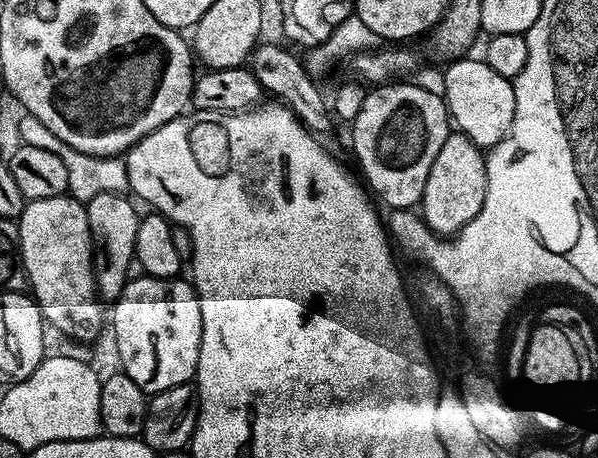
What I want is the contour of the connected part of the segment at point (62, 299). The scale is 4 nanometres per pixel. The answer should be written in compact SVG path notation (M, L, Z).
M69 195L27 201L16 224L20 235L22 262L26 268L28 289L34 300L38 302L43 322L49 328L51 325L52 328L59 329L64 336L71 337L74 341L96 340L102 333L102 308L104 305L101 300L96 299L96 274L94 271L96 245L92 240L85 204Z

